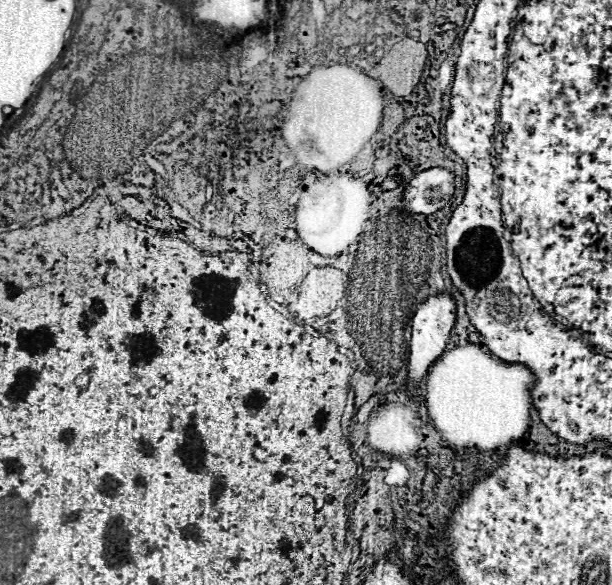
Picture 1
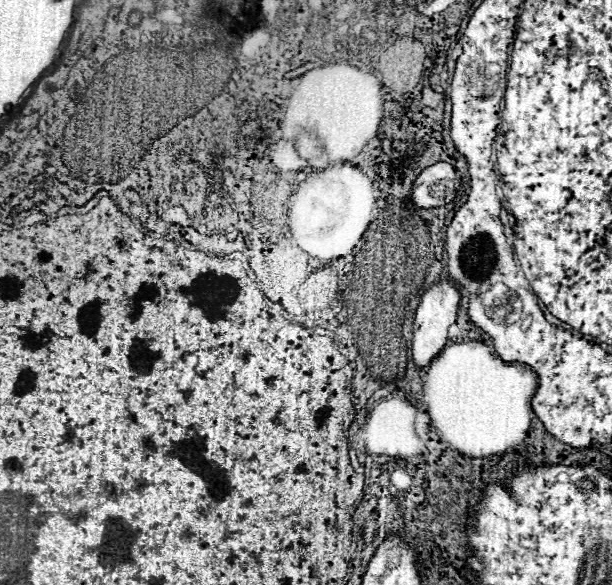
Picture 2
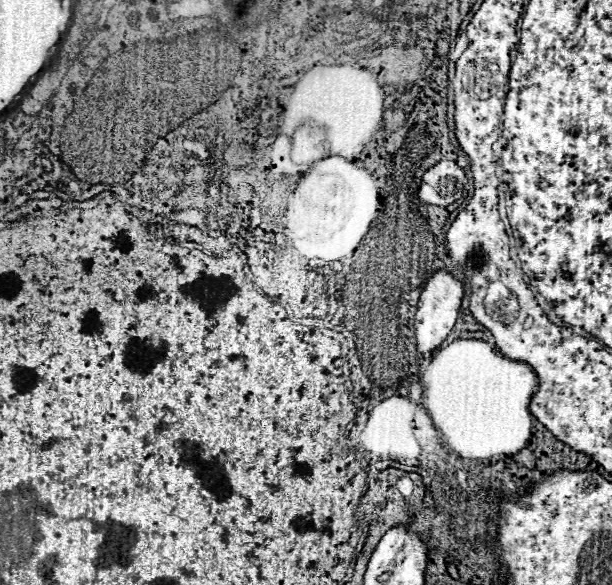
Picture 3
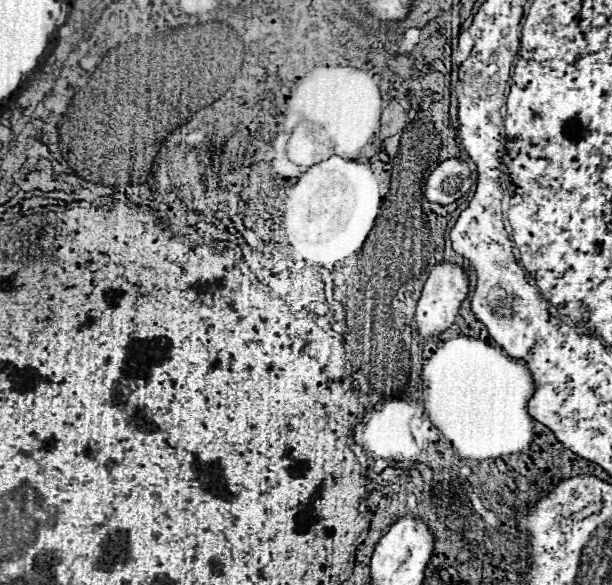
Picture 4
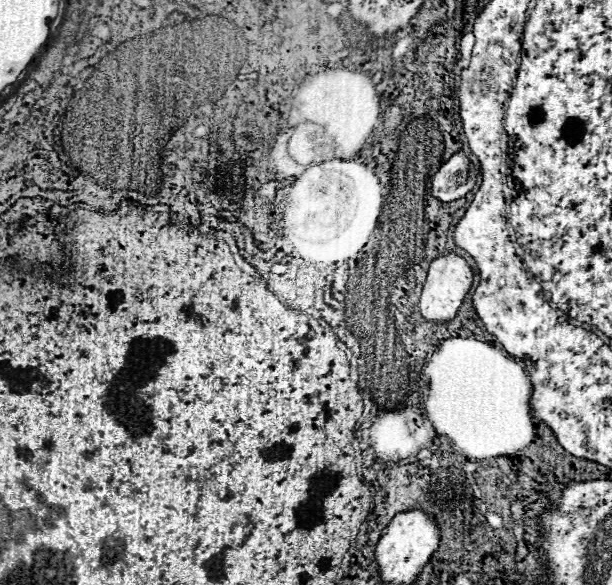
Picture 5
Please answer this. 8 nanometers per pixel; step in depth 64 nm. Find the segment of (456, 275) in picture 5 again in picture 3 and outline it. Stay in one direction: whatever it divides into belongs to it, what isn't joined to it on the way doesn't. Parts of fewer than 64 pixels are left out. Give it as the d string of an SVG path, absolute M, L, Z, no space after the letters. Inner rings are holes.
M436 270L430 280L426 282L420 302L418 302L418 310L416 310L416 318L414 318L414 328L416 328L416 342L418 342L418 352L420 354L430 354L432 350L436 350L444 338L450 334L450 330L456 324L458 318L458 310L460 310L460 300L464 296L464 286L462 282L452 276L446 270Z

